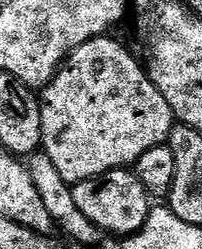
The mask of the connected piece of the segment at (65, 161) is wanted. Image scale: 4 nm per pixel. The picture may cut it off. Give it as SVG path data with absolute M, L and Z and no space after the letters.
M110 34L85 41L67 56L58 73L41 91L42 154L53 161L53 169L69 184L80 183L110 171L130 168L141 153L164 146L171 138L171 128L177 120L169 109L169 101L161 97L157 85L147 76L144 64L139 63Z

